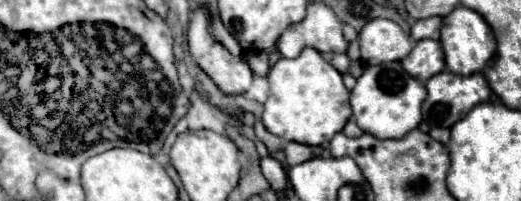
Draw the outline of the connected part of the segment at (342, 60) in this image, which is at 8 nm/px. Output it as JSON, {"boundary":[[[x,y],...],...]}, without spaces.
{"boundary":[[[328,52],[328,54],[322,54],[324,56],[324,60],[326,62],[330,62],[338,72],[348,72],[348,66],[350,66],[350,58],[346,56],[346,54],[332,54],[332,52]]]}

